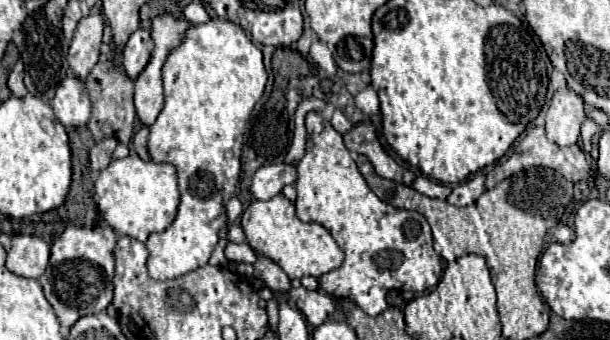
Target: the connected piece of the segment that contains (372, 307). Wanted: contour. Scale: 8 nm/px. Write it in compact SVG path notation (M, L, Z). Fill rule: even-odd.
M310 112L306 116L308 144L306 154L298 162L298 180L296 180L296 216L302 222L322 224L332 238L338 242L342 252L346 254L344 264L338 270L332 270L320 276L320 288L336 298L348 298L356 302L366 314L378 316L388 308L386 294L390 290L408 290L408 292L424 292L440 282L442 262L440 256L432 248L432 232L426 218L420 212L398 210L386 202L382 202L364 182L356 162L352 160L348 148L344 146L342 134L338 134L328 120L324 120L318 112Z

